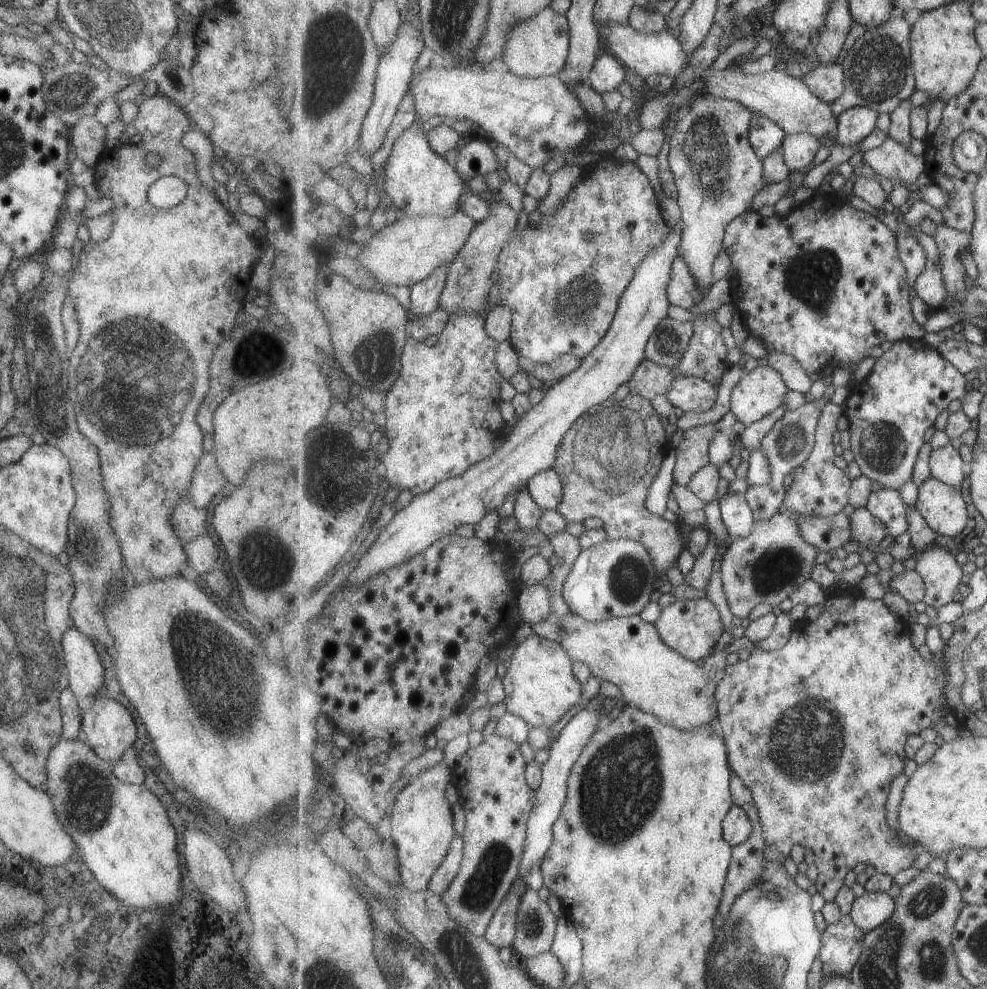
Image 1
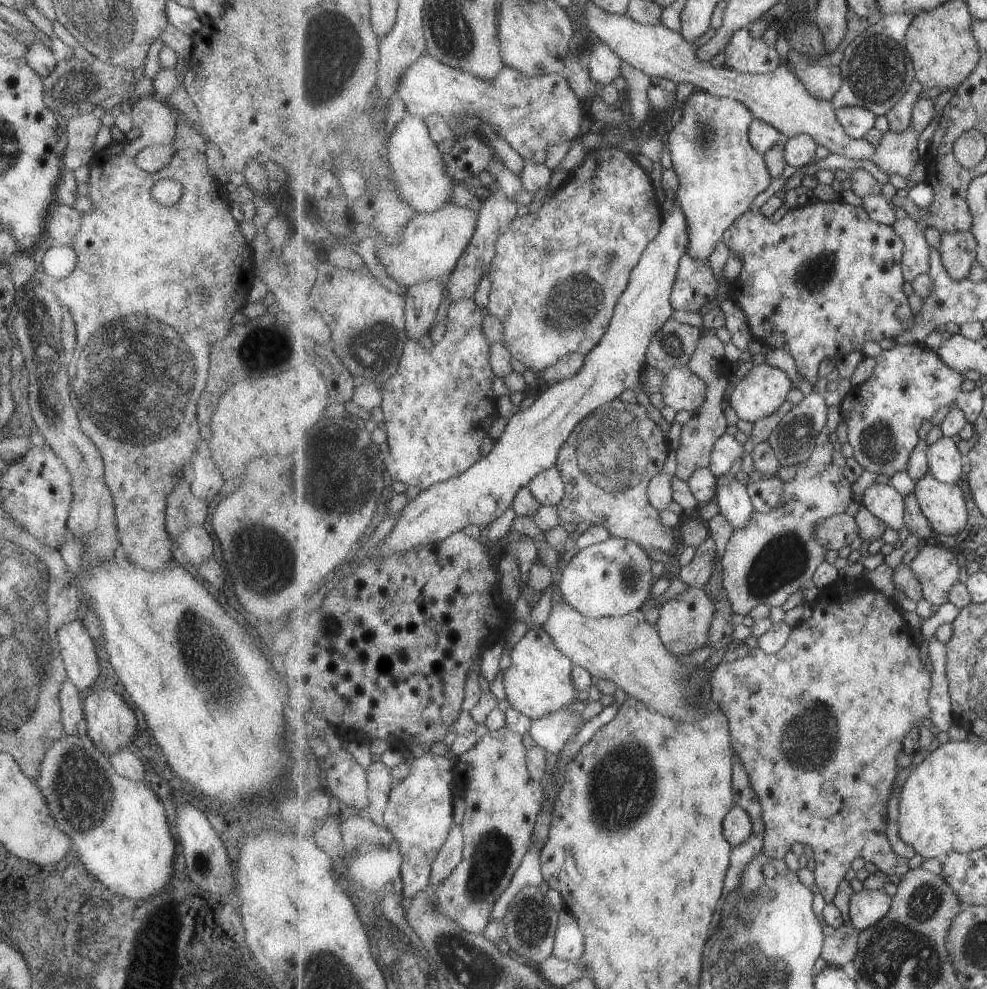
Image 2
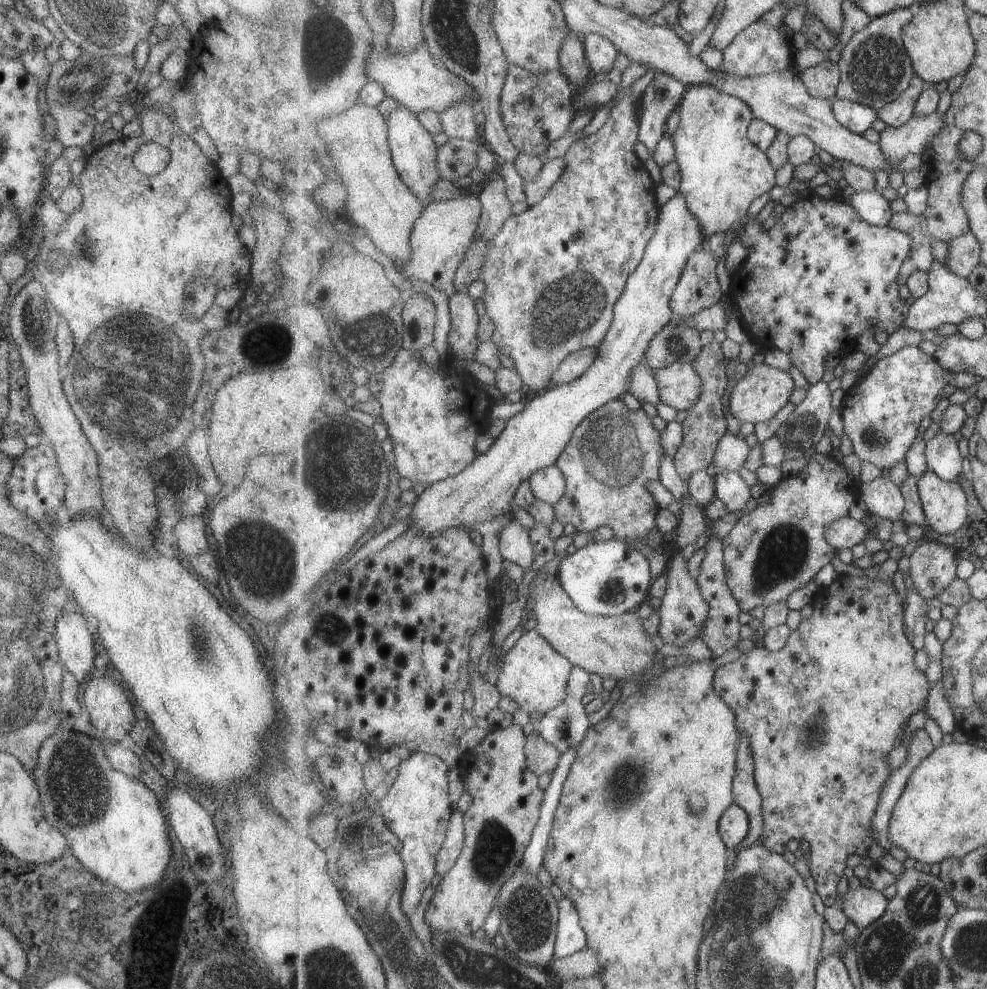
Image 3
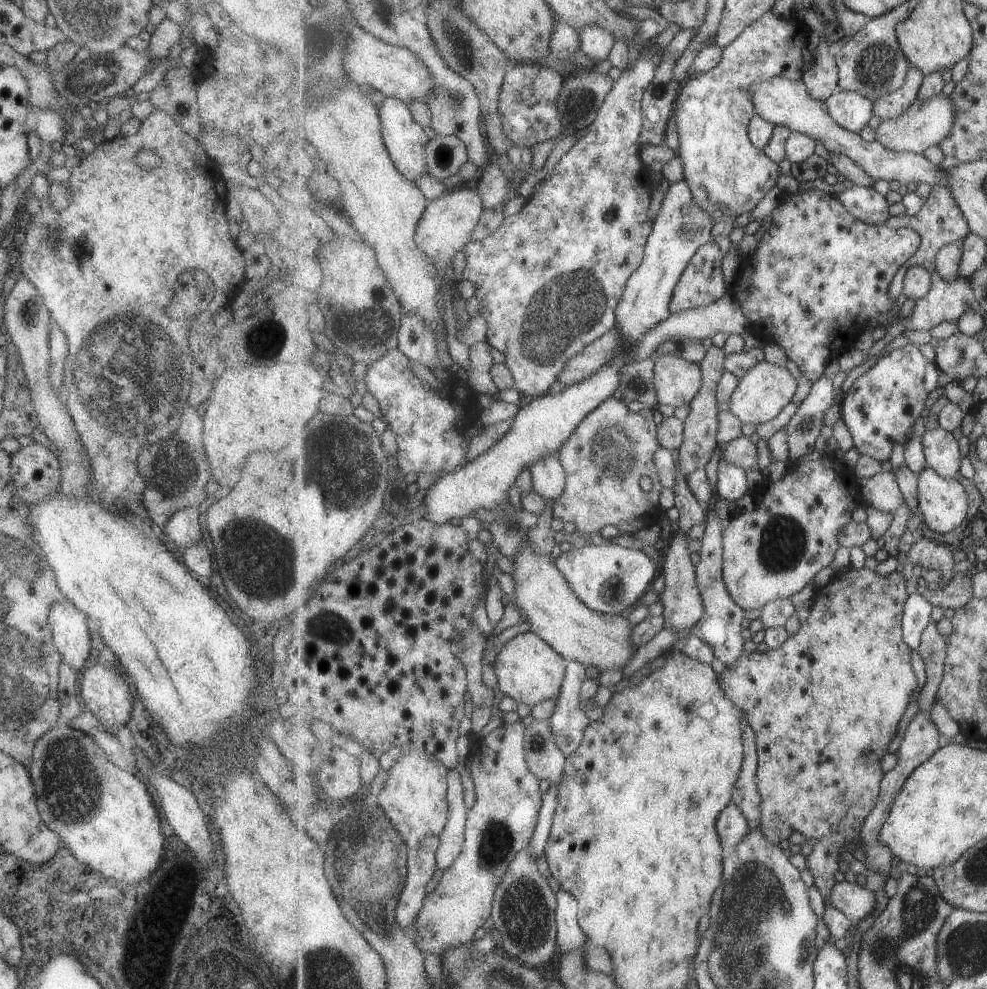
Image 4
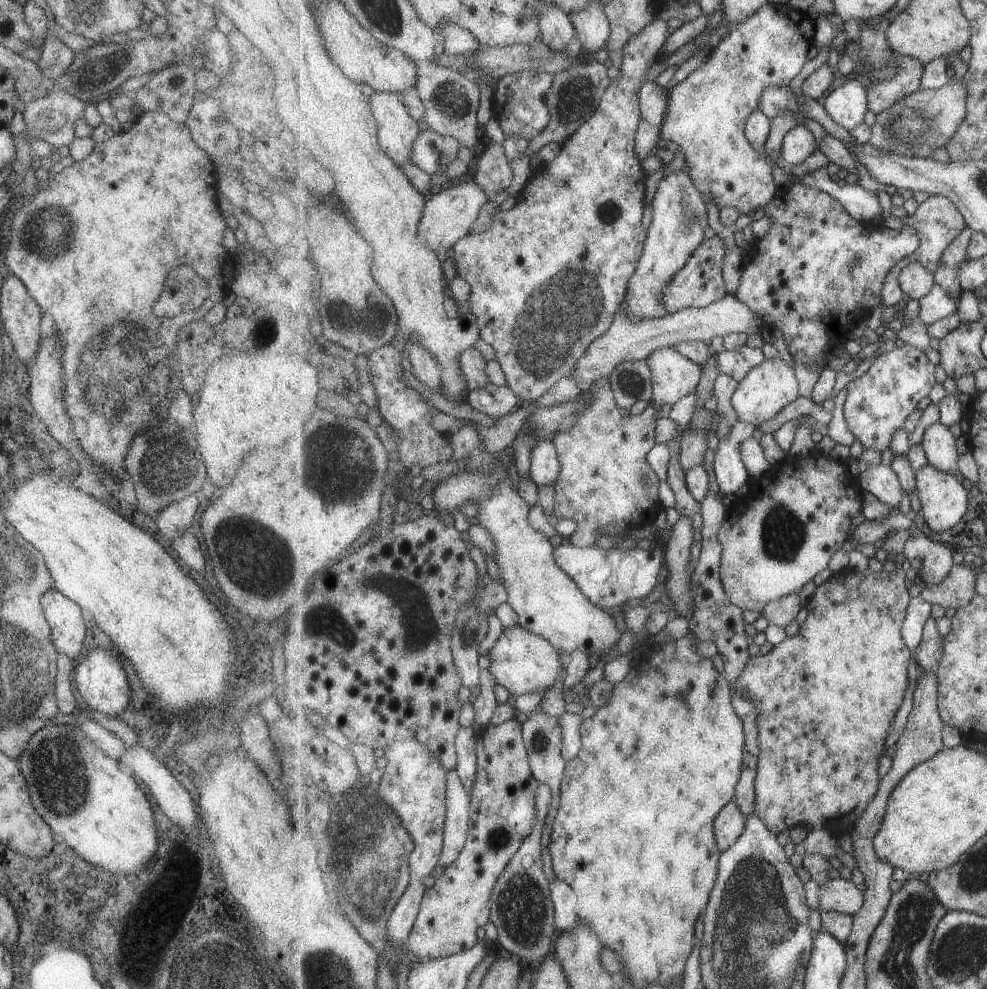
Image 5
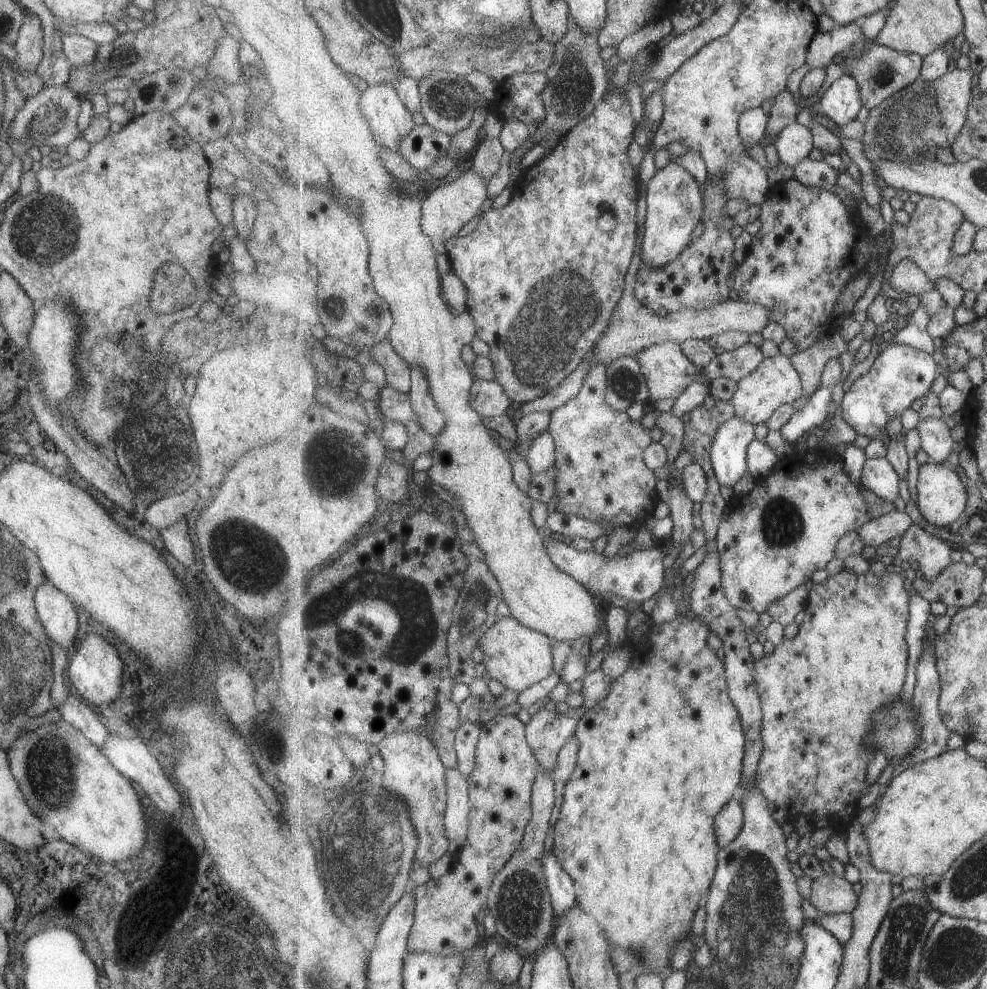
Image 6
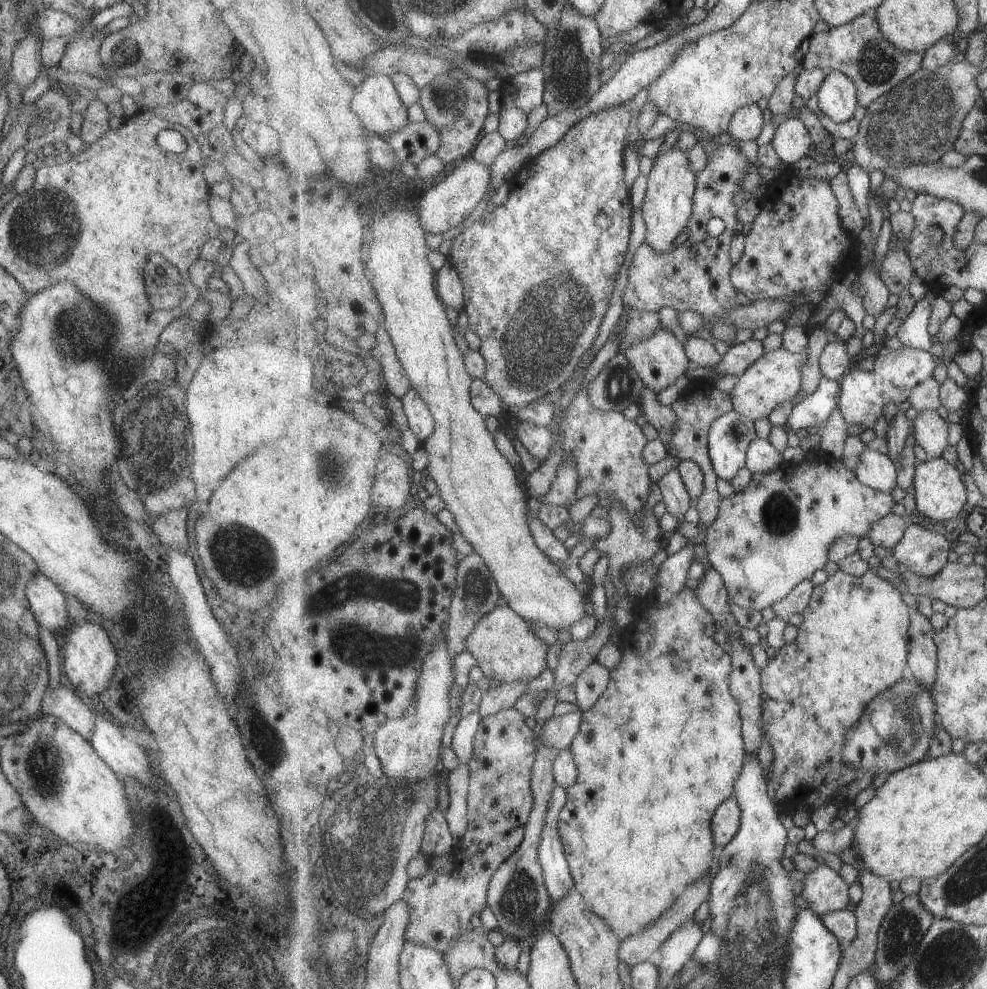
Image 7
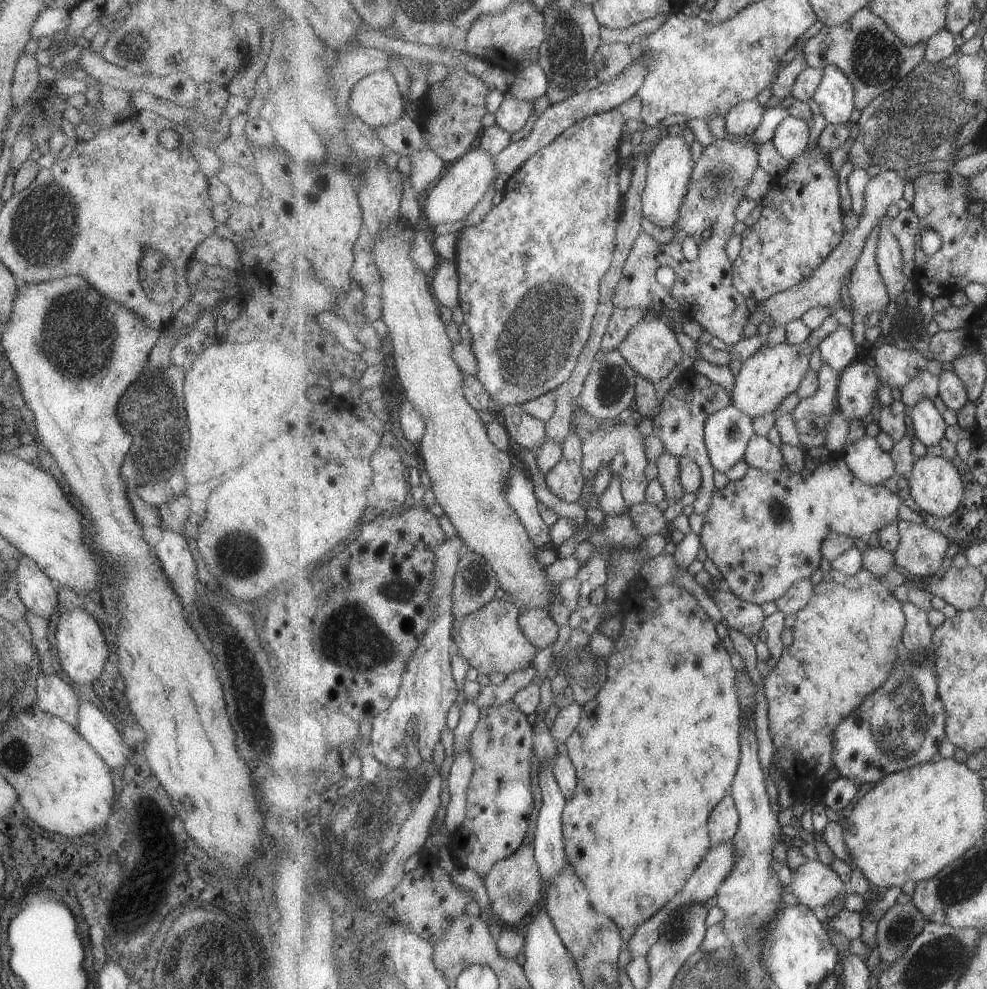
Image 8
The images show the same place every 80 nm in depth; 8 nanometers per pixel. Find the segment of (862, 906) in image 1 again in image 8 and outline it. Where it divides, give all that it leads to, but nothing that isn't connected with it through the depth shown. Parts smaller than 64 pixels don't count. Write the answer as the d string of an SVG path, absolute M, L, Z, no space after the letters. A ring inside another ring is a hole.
M818 859L807 861L792 873L789 891L801 904L813 910L819 906L825 908L849 892L848 885L837 876L837 872Z

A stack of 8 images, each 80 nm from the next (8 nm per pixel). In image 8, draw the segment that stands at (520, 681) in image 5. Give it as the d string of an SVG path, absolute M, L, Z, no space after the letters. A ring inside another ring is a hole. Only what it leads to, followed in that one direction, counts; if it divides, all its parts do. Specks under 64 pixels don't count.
M508 596L501 600L495 598L481 610L476 610L464 618L464 623L455 633L457 649L472 666L483 674L501 672L505 676L525 670L533 664L538 648L527 638L520 625L519 608Z

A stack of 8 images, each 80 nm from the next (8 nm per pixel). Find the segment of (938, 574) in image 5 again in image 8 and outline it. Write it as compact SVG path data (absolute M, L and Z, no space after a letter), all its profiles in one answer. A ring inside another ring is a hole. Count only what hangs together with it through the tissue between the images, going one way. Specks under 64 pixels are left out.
M900 520L902 536L899 548L894 552L896 564L905 568L912 577L925 579L935 574L951 546L944 534L923 524Z

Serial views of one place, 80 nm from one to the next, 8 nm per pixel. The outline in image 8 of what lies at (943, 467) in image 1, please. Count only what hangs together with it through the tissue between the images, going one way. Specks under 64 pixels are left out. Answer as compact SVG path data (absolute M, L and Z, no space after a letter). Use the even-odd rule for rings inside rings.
M921 399L913 406L911 418L915 428L915 438L927 448L939 446L941 440L946 438L947 422L931 400Z

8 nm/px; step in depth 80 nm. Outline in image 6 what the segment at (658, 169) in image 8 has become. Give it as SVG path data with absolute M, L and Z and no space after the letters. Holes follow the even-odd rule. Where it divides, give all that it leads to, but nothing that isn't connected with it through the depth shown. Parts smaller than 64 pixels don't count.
M669 162L649 180L644 197L647 202L647 213L641 258L654 269L665 269L695 242L691 232L695 232L695 228L702 223L706 210L701 186L697 184L691 172Z

